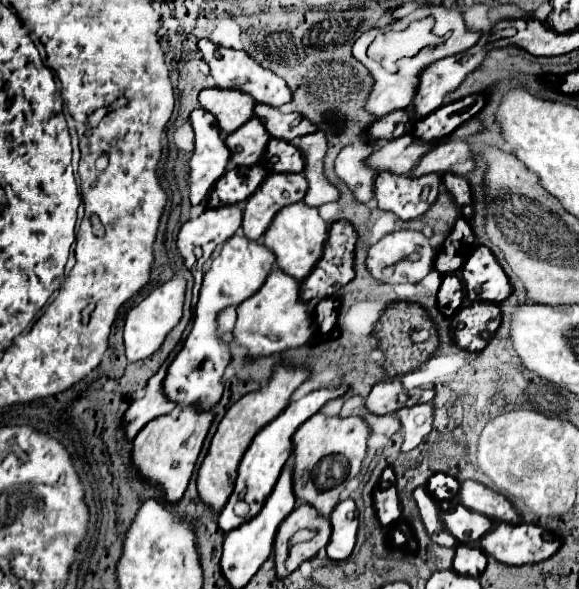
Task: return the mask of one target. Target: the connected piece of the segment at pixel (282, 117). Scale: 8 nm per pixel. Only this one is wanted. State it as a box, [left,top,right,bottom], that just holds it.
[255,104,317,142]

